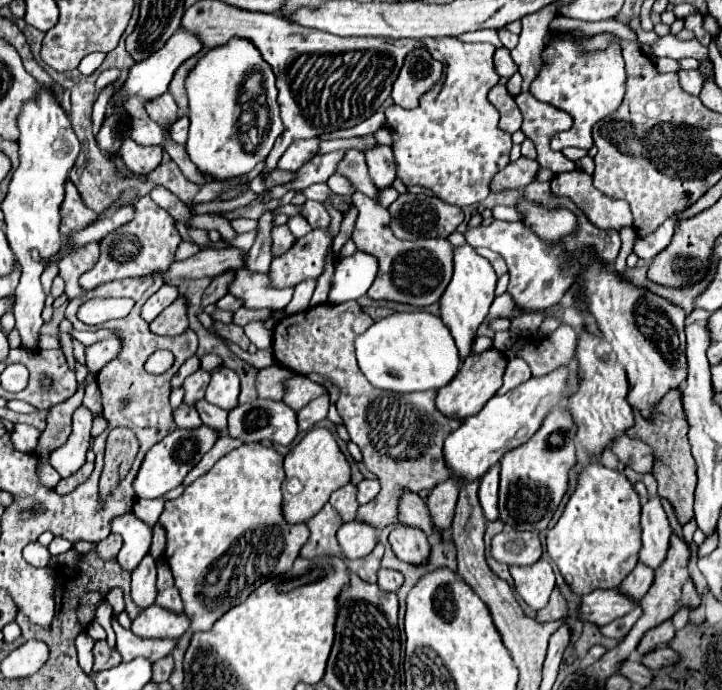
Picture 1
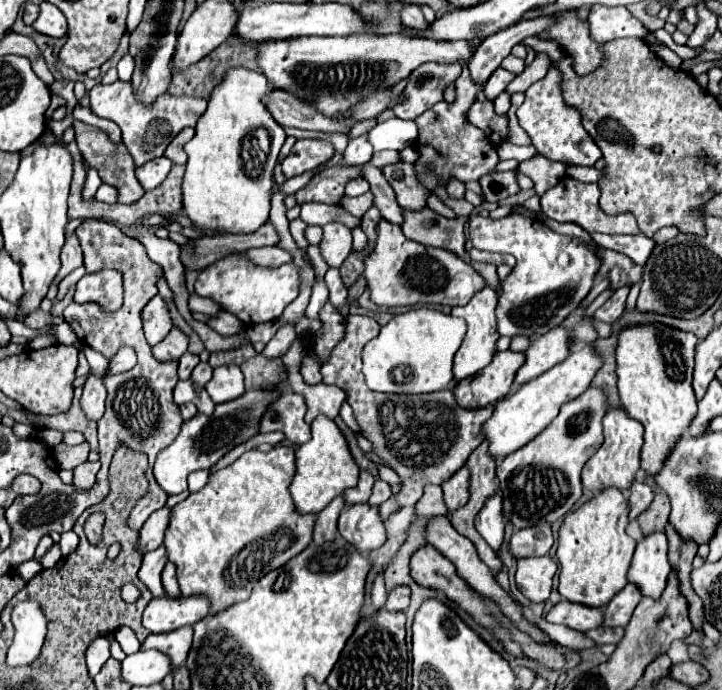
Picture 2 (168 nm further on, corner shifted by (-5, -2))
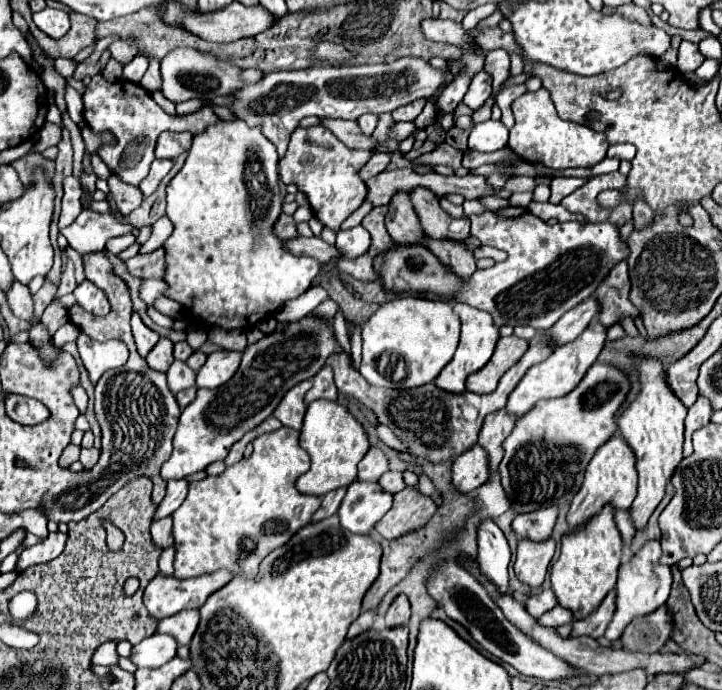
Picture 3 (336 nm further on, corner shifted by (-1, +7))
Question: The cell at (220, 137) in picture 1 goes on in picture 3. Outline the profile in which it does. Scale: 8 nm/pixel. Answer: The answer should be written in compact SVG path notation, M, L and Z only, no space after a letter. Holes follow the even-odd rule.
M243 120L209 126L193 138L193 146L185 166L167 186L167 218L173 222L173 234L163 242L165 248L165 284L167 298L179 302L183 312L203 328L225 330L254 327L257 322L275 314L287 300L301 296L311 288L321 264L309 256L295 256L281 238L273 234L273 226L281 216L283 196L277 182L277 150L263 136L261 128L249 128ZM253 192L269 196L269 208L261 220L253 220Z

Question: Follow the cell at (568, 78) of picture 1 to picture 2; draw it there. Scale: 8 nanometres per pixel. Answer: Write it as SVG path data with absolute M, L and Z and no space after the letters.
M553 65L549 73L533 83L525 91L525 103L517 111L521 127L529 133L535 149L551 161L567 161L571 165L595 165L601 157L601 149L589 137L583 127L581 111L575 111L573 105L567 105L561 93L561 71Z

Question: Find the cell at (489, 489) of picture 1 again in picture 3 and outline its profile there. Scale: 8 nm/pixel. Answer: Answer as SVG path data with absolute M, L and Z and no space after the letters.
M485 520L479 526L479 556L477 556L477 566L481 574L495 584L497 592L511 594L509 588L509 576L507 576L507 566L509 566L509 544L499 530L499 526L493 520Z

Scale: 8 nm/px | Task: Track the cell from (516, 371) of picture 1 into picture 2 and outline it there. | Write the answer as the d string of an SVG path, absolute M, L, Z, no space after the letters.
M555 327L531 343L525 355L527 359L515 375L515 385L523 385L561 363L569 355L569 333Z

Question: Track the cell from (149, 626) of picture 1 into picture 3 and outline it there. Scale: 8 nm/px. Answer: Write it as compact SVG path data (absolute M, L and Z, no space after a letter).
M217 570L213 574L203 574L187 580L157 574L145 588L143 604L151 616L161 620L181 610L201 608L201 604L205 604L205 600L223 588L231 578L233 574L229 570Z

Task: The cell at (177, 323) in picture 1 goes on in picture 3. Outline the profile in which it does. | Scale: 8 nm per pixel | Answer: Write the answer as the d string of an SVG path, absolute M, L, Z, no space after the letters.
M161 338L155 348L149 352L149 356L145 358L147 366L157 370L157 372L167 372L169 366L173 364L173 342L167 338Z

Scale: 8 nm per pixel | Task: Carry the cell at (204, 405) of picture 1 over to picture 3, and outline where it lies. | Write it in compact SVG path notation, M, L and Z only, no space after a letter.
M175 360L171 364L171 368L167 370L167 382L169 382L169 390L173 394L177 394L181 390L187 390L187 388L195 386L195 372L185 362Z

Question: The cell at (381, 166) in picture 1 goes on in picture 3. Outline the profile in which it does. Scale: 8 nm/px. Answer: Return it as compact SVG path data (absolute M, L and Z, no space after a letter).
M417 188L415 192L411 192L411 202L415 206L425 234L429 234L435 240L457 240L467 244L467 240L471 238L469 218L457 218L455 230L451 230L453 218L439 206L435 194L427 192L425 188Z

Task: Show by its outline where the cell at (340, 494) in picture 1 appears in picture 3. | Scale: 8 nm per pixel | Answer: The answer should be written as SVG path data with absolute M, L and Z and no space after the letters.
M373 446L373 448L369 448L367 456L359 462L359 476L357 478L377 482L387 470L389 470L387 456L381 452L381 448Z

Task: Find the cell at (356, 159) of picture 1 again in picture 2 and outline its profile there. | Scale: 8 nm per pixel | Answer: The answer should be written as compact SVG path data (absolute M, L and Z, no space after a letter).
M365 163L365 165L361 165L361 175L363 175L363 179L369 181L371 193L373 193L373 203L381 211L381 215L391 223L401 225L403 223L403 209L397 205L395 193L391 189L391 185L387 183L387 179L383 177L381 169L371 163Z

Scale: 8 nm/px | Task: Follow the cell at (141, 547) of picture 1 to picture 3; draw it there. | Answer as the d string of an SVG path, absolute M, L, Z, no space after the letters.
M169 480L167 482L167 494L155 512L155 520L173 514L181 506L181 502L187 496L187 486L189 486L187 480Z

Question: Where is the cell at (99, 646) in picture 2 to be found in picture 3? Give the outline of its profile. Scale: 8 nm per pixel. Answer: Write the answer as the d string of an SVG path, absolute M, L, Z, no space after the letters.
M113 642L101 644L95 654L93 654L93 664L103 664L103 666L117 666L119 664L119 654L117 646Z

